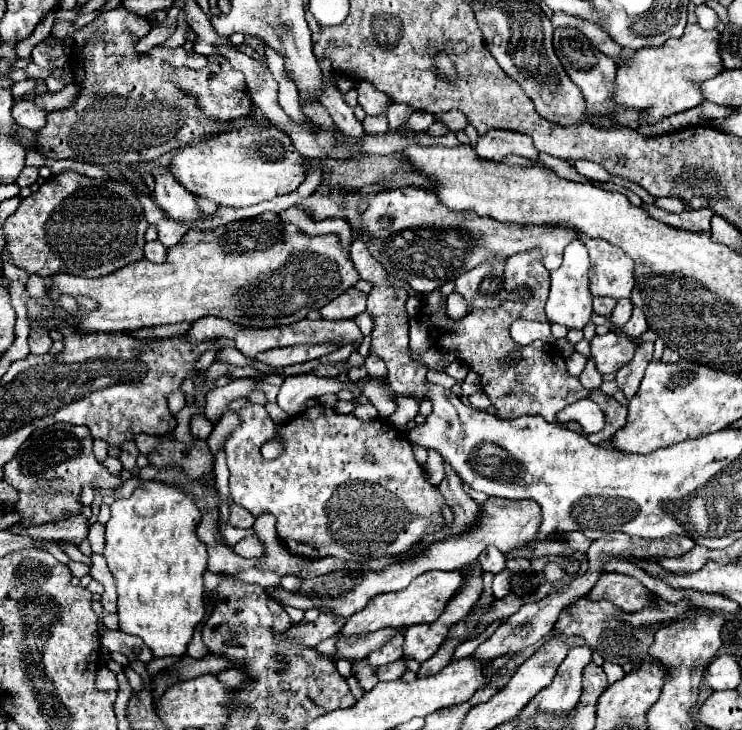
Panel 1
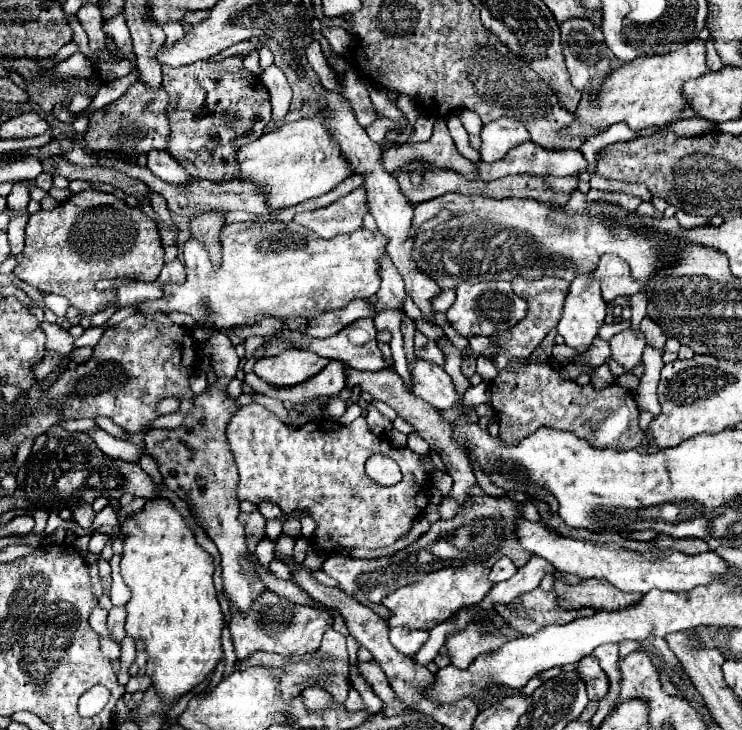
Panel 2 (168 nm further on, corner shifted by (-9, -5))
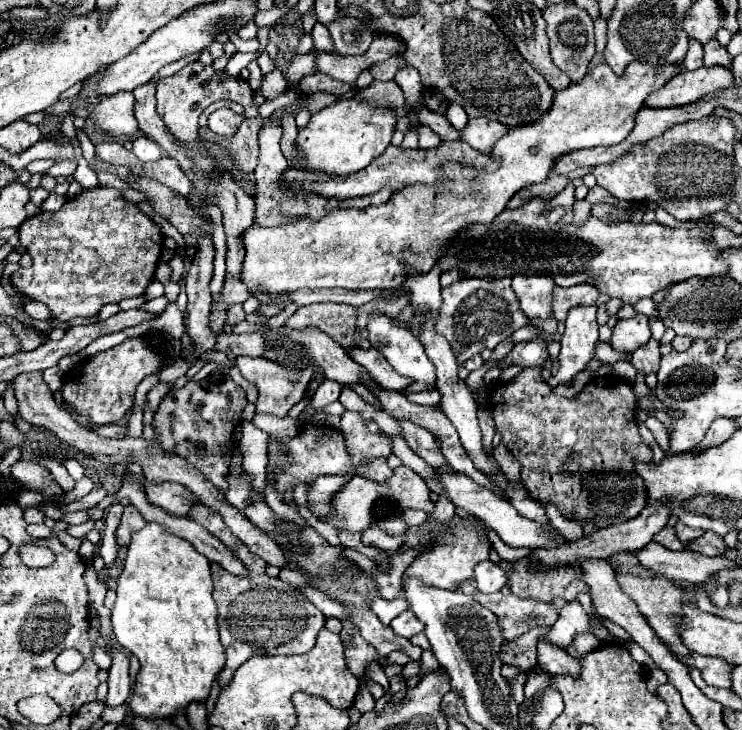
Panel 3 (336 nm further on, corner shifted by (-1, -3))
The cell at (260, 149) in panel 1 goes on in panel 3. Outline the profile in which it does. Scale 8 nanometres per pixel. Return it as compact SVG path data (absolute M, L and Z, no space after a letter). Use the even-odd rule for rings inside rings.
M362 98L340 100L310 118L310 124L298 132L302 168L328 174L354 174L378 158L392 140L396 130L396 112L390 106L376 106Z

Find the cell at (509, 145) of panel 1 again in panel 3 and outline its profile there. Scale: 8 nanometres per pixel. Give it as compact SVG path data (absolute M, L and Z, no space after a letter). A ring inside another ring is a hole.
M472 118L466 128L460 132L462 140L468 142L474 150L488 154L488 150L508 132L508 126L488 118Z

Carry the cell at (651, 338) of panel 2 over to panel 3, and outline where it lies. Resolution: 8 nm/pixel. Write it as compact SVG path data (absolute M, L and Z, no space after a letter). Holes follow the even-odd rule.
M652 338L652 342L648 342L648 346L640 346L640 350L636 350L632 354L630 360L636 368L636 372L648 376L648 374L656 374L658 366L660 366L660 344Z

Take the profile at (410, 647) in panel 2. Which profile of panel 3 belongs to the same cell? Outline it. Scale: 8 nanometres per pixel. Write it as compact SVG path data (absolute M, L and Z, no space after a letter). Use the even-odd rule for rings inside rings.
M404 610L402 614L398 614L392 622L390 622L392 630L404 638L412 638L414 634L424 630L424 624L416 618L416 614L412 614L412 610Z

